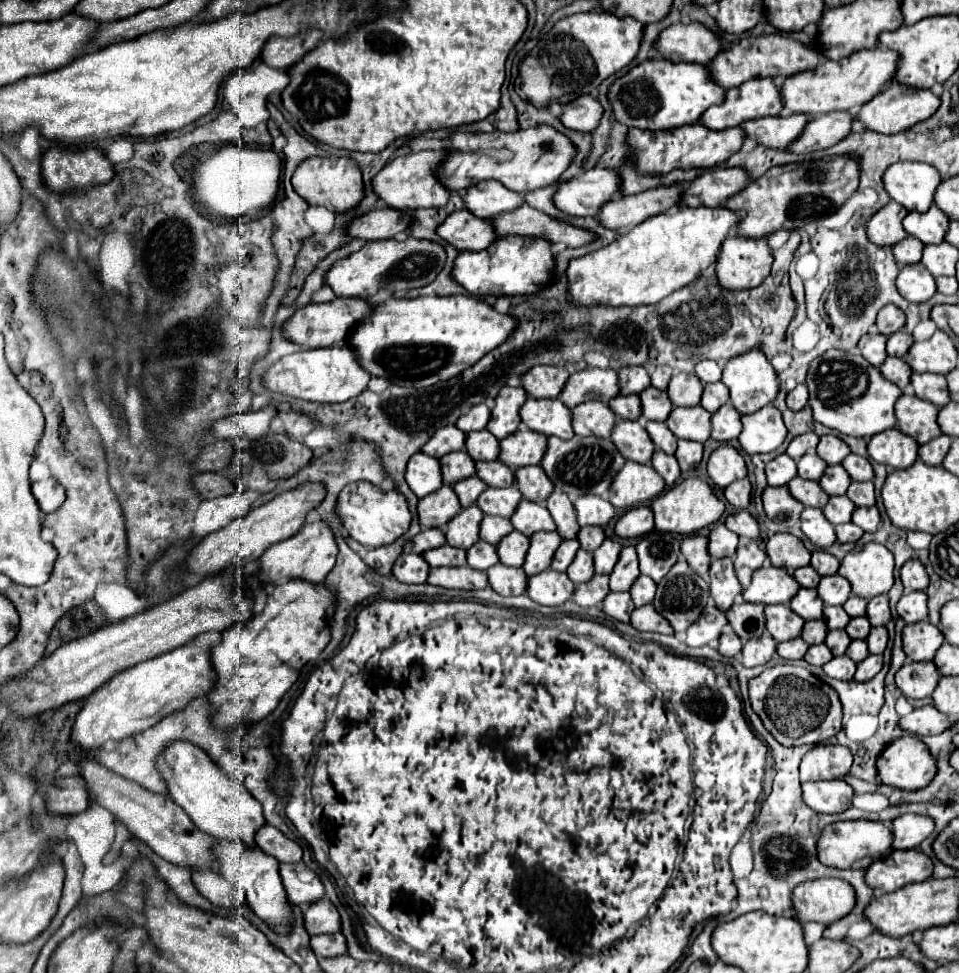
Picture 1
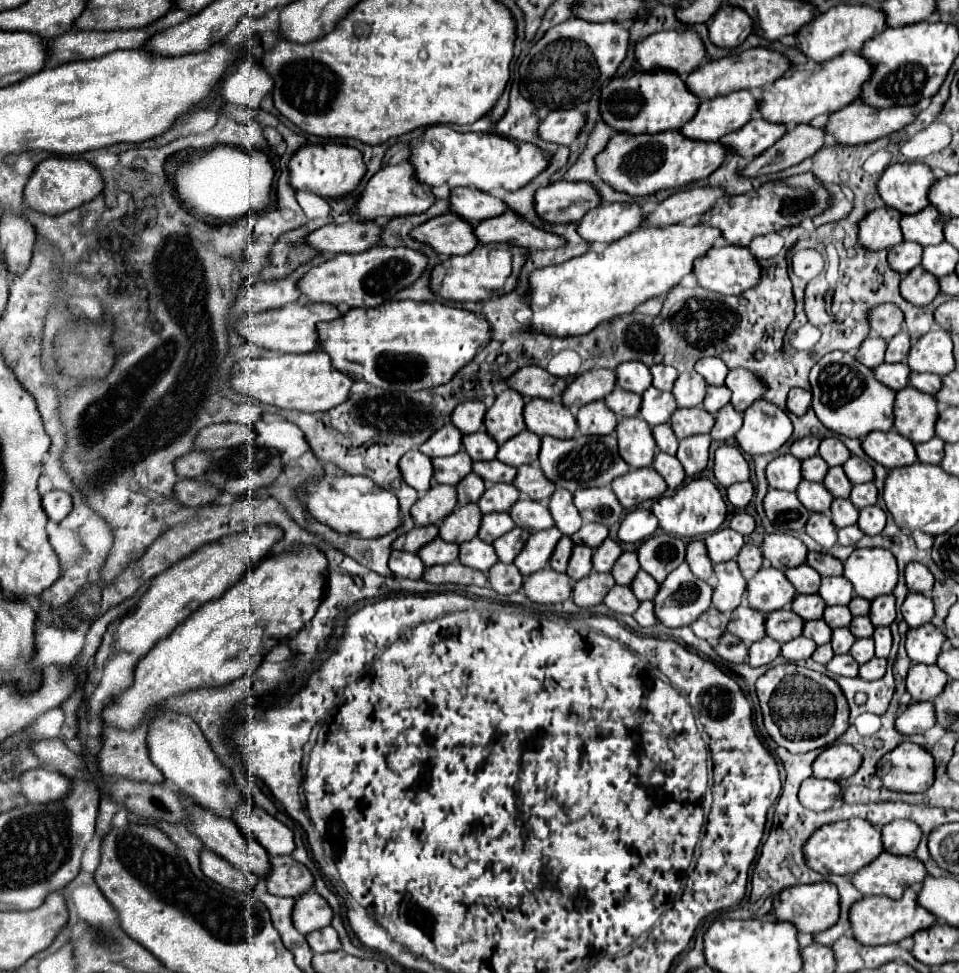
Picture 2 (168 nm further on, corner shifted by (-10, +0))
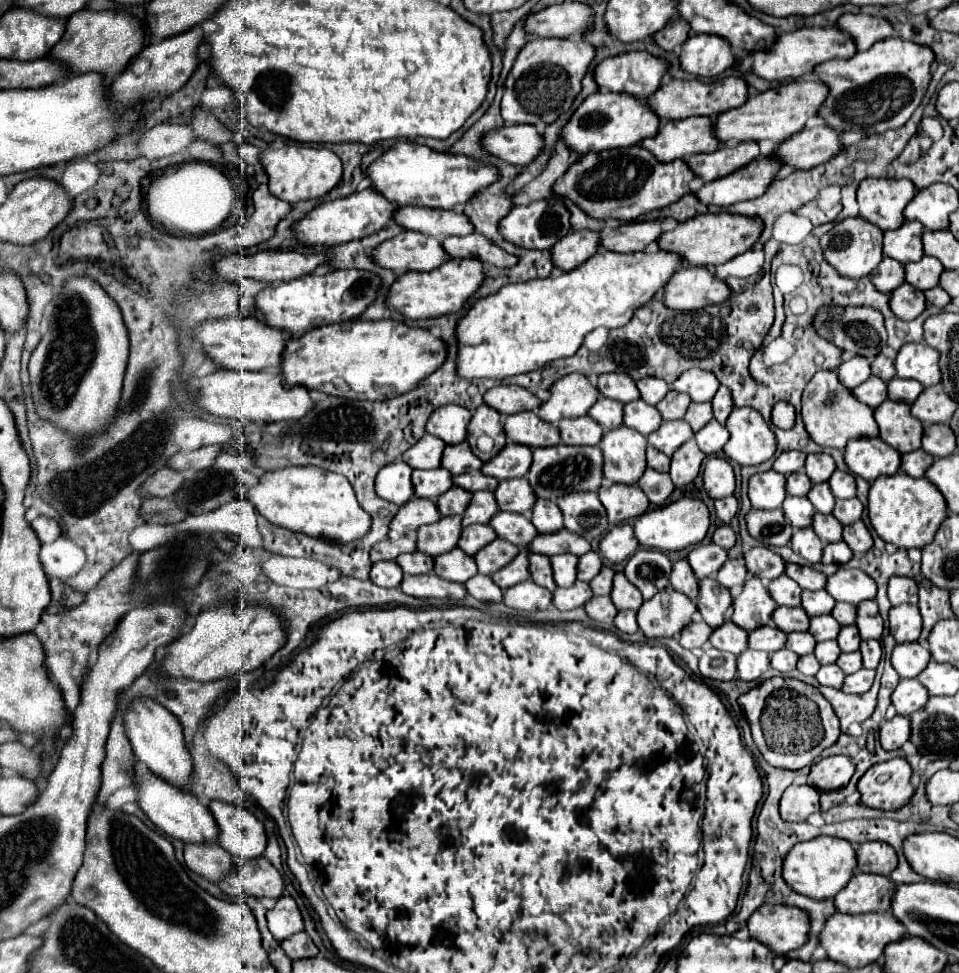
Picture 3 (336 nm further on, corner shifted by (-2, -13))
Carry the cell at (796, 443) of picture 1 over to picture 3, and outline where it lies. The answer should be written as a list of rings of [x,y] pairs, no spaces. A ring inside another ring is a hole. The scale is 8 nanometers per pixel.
[[[783,451],[783,453],[775,459],[773,469],[775,469],[777,473],[791,475],[791,473],[803,469],[803,465],[805,465],[805,457],[807,457],[807,455],[805,455],[803,451]]]

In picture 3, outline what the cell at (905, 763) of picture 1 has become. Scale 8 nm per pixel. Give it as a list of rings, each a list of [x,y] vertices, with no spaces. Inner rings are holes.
[[[895,757],[873,765],[857,783],[861,803],[875,809],[899,809],[911,797],[911,765]]]

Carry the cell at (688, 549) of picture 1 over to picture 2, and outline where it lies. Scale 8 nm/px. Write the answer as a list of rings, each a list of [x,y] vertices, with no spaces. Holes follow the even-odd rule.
[[[701,540],[689,542],[689,546],[687,546],[687,562],[689,562],[695,576],[699,576],[703,580],[711,580],[713,562],[711,562],[711,558],[707,554],[705,542],[701,542]]]

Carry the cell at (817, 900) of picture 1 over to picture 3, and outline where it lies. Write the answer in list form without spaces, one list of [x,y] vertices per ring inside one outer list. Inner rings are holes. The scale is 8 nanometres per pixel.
[[[763,905],[751,915],[747,929],[751,939],[769,947],[773,955],[785,955],[807,941],[809,917],[797,907]]]

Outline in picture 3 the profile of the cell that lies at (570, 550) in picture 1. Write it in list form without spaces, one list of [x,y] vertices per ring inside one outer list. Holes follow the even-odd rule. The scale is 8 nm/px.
[[[529,553],[527,559],[529,559],[531,579],[533,579],[537,585],[541,585],[541,587],[545,587],[545,589],[549,589],[549,591],[555,591],[557,585],[555,585],[555,581],[553,581],[553,571],[551,571],[549,559],[543,557],[543,555],[535,555],[535,553]]]

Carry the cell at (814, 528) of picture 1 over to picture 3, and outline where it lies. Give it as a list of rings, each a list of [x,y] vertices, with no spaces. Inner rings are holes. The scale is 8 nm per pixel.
[[[811,525],[797,529],[791,537],[791,549],[801,555],[803,559],[807,559],[809,563],[819,563],[821,561],[821,553],[823,553],[823,543],[821,539],[815,535]]]

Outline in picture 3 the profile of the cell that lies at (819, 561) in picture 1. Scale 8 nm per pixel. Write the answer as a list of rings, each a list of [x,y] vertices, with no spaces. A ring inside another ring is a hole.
[[[787,563],[787,565],[785,565],[785,573],[787,573],[787,577],[791,577],[801,589],[809,589],[809,591],[825,589],[825,583],[827,583],[827,577],[825,577],[821,571],[815,571],[813,567],[807,567],[807,565]]]

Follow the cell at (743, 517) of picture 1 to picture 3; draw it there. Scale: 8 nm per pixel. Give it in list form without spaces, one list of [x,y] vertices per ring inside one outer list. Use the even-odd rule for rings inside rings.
[[[729,525],[717,527],[715,533],[713,533],[713,543],[719,545],[719,547],[723,547],[723,549],[731,549],[735,545],[735,533],[733,533],[733,529]]]

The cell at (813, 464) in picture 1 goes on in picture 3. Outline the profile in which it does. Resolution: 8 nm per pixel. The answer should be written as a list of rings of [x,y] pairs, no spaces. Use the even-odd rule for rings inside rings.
[[[797,471],[795,475],[787,475],[787,493],[789,495],[805,497],[809,489],[811,489],[811,481],[807,479],[805,471]]]

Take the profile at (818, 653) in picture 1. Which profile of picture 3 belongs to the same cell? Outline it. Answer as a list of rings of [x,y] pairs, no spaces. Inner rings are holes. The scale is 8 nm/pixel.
[[[803,655],[799,657],[799,663],[797,663],[797,671],[803,673],[803,675],[815,675],[819,671],[819,663],[815,659],[815,655]]]

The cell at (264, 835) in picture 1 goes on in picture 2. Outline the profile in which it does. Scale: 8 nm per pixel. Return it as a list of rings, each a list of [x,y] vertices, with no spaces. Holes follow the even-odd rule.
[[[247,802],[237,808],[235,820],[243,834],[257,840],[271,856],[289,856],[295,850],[293,832],[263,808]]]

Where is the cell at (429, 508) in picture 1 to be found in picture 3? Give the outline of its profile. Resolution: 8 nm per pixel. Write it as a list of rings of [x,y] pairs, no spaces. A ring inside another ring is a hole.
[[[411,497],[397,515],[391,519],[389,529],[397,535],[405,535],[409,531],[417,531],[421,525],[435,523],[439,519],[439,511],[433,501],[421,499],[421,497]]]

